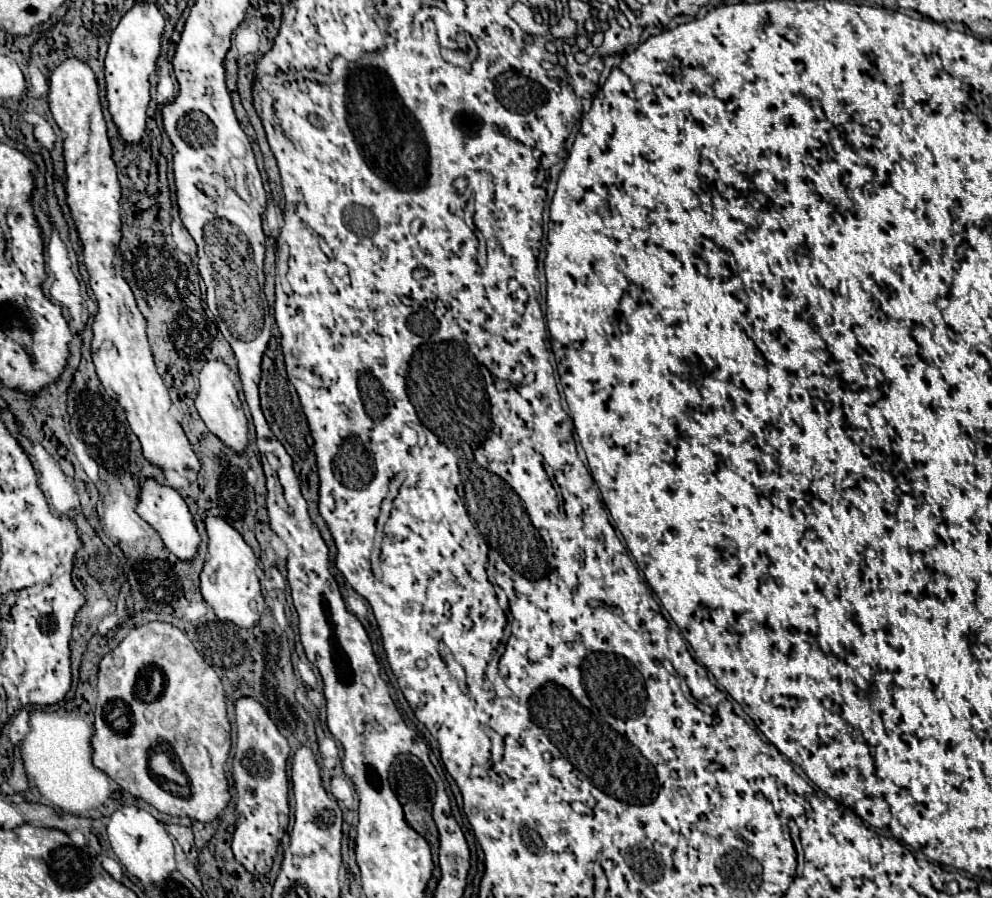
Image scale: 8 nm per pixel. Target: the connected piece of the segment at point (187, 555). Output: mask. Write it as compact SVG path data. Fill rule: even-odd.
M146 479L140 487L138 513L142 515L144 521L148 521L158 531L158 535L162 537L168 551L174 553L180 561L192 561L196 557L198 545L200 545L200 535L196 531L192 513L188 511L184 499L172 487L164 487L164 485L158 485L154 479Z

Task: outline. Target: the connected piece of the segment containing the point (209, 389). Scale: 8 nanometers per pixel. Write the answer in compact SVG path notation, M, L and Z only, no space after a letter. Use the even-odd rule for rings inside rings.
M210 359L206 361L206 365L200 371L200 389L198 389L198 397L196 397L196 409L198 415L202 417L202 421L206 423L206 427L218 435L218 439L222 439L222 443L226 443L230 449L242 453L248 445L248 421L242 409L242 403L238 399L238 389L230 379L230 367L224 361L216 361Z

